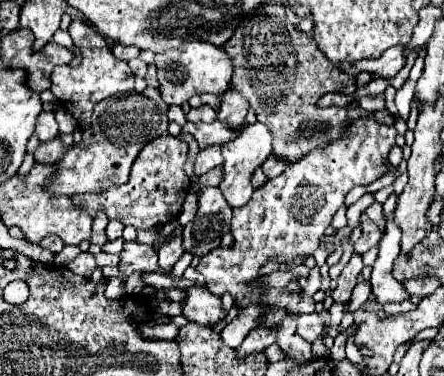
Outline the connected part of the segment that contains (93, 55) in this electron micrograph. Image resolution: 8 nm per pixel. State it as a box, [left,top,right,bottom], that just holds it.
[51,19,133,129]

